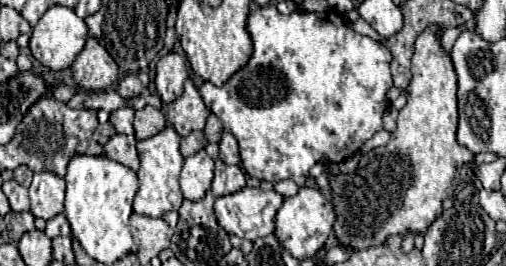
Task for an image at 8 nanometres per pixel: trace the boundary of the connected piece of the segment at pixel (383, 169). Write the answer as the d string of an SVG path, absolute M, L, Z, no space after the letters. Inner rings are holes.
M429 26L415 42L415 54L411 58L411 82L407 88L407 104L399 112L395 134L391 132L391 140L387 146L375 148L367 152L359 166L349 174L329 174L331 184L331 204L335 210L333 234L339 246L347 246L351 250L365 250L371 246L381 246L389 236L407 232L423 234L431 226L431 222L441 216L443 200L455 194L455 172L464 164L475 159L467 148L461 148L455 140L457 132L457 78L451 64L449 54L441 50L437 28Z

